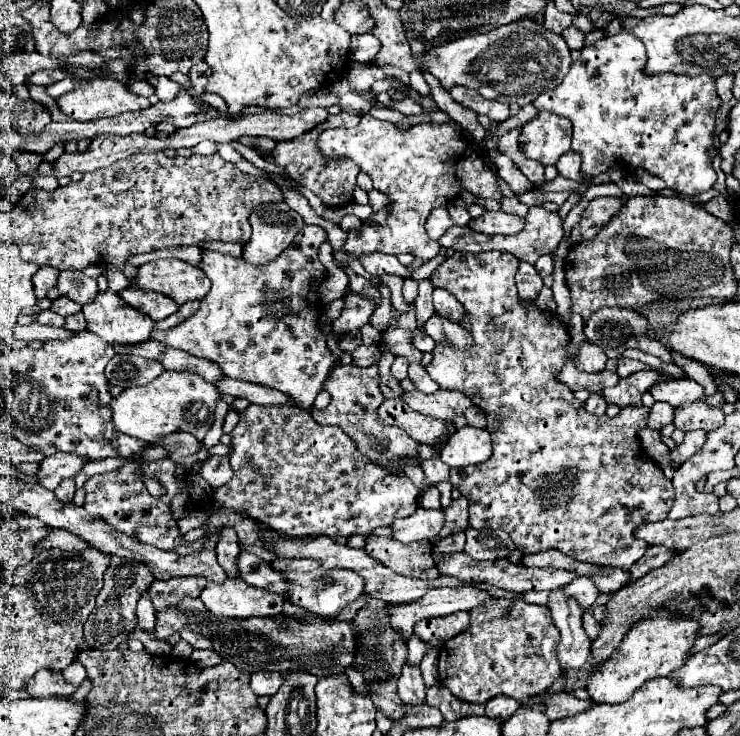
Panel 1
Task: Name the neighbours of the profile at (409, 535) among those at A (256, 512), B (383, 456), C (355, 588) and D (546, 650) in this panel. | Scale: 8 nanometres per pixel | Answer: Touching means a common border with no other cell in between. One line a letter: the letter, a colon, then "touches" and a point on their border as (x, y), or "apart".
A: touches (405, 516)
B: apart
C: apart
D: apart

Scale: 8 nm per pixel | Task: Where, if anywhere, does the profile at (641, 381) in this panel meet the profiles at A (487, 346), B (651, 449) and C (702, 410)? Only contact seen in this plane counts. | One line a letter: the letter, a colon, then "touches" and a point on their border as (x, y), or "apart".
A: touches (631, 406)
B: apart
C: apart

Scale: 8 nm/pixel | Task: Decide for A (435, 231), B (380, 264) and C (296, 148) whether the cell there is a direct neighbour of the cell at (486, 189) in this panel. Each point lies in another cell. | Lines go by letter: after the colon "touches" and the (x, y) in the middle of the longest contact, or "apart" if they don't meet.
A: touches (427, 218)
B: touches (379, 253)
C: touches (334, 158)

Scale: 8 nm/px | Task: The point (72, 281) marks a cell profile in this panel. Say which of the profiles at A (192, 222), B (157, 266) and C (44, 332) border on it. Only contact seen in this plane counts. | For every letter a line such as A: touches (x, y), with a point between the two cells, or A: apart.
A: touches (71, 270)
B: apart
C: apart

